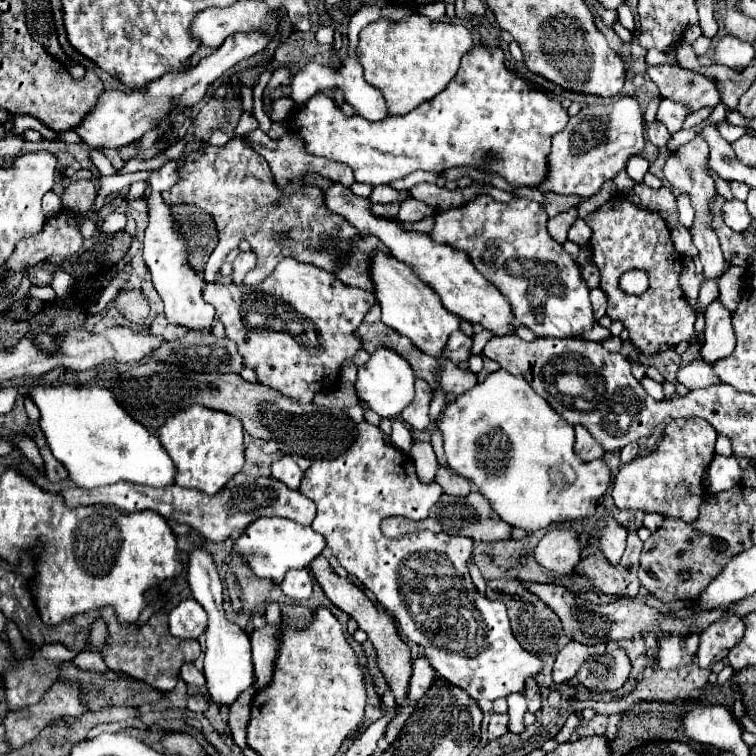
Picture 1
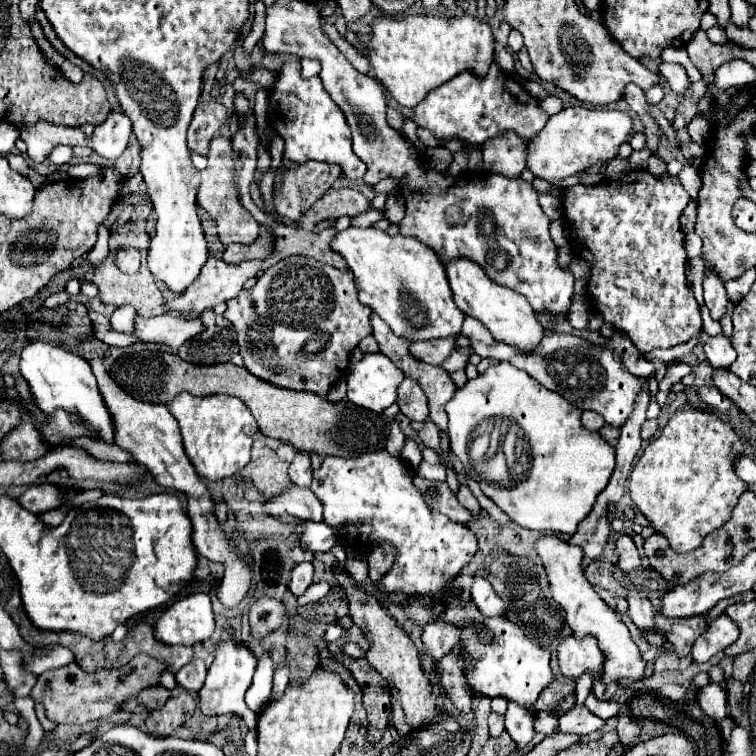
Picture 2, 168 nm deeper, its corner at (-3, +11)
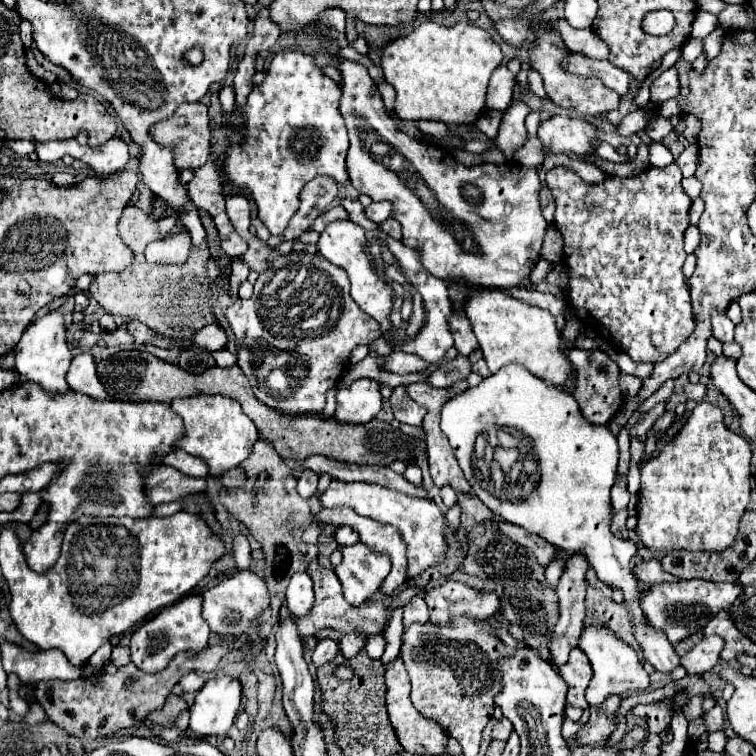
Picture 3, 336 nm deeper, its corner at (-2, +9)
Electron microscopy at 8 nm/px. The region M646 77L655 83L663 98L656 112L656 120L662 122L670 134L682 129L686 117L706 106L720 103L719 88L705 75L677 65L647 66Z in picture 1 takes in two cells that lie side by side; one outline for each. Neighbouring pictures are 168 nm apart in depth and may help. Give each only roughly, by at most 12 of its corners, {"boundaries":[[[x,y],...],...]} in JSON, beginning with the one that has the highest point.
{"boundaries":[[[677,65],[647,66],[659,96],[691,112],[720,103],[705,75]],[[663,99],[656,112],[670,134],[682,129],[691,110]]]}

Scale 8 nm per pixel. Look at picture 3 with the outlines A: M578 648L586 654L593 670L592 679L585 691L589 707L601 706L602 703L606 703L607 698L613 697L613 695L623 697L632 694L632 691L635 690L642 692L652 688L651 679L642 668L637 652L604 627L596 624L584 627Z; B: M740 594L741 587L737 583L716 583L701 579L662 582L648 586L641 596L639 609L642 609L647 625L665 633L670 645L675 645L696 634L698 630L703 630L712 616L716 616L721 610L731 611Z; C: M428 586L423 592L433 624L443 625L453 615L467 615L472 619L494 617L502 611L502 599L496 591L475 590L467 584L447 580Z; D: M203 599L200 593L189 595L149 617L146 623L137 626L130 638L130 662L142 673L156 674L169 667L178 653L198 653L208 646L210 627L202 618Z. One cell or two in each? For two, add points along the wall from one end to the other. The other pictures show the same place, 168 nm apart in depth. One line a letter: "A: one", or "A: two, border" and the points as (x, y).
A: one
B: one
C: one
D: one

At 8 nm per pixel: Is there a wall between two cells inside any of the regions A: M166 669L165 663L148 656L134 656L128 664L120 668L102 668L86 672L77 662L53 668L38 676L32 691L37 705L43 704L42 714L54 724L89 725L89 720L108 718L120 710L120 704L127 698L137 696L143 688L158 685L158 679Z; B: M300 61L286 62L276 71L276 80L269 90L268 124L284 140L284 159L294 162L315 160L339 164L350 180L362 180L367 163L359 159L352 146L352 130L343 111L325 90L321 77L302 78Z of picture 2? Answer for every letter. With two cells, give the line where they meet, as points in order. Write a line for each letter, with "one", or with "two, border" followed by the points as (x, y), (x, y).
A: one
B: one

